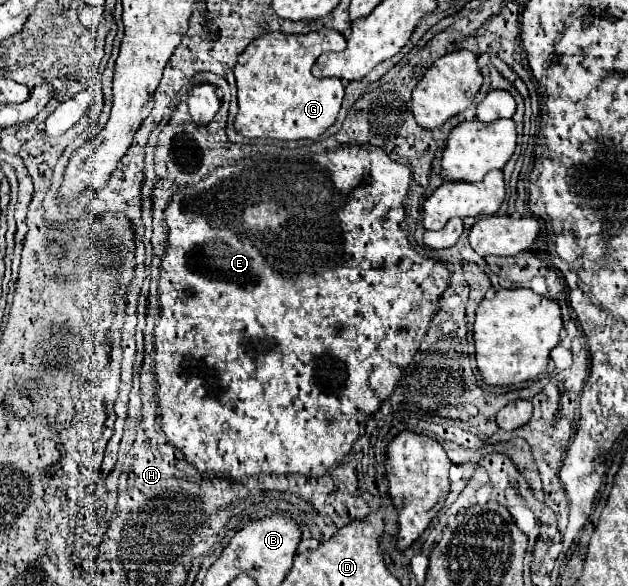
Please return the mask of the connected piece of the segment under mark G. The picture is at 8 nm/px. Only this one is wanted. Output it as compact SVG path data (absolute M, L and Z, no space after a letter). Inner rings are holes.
M320 29L306 35L286 35L286 33L266 33L254 39L242 55L238 55L234 75L238 87L238 113L234 119L234 129L242 137L270 137L282 141L298 141L298 139L318 139L330 125L334 125L338 111L344 99L344 87L338 79L316 79L308 75L314 61L320 53L326 51L342 51L346 47L346 39L334 29Z

